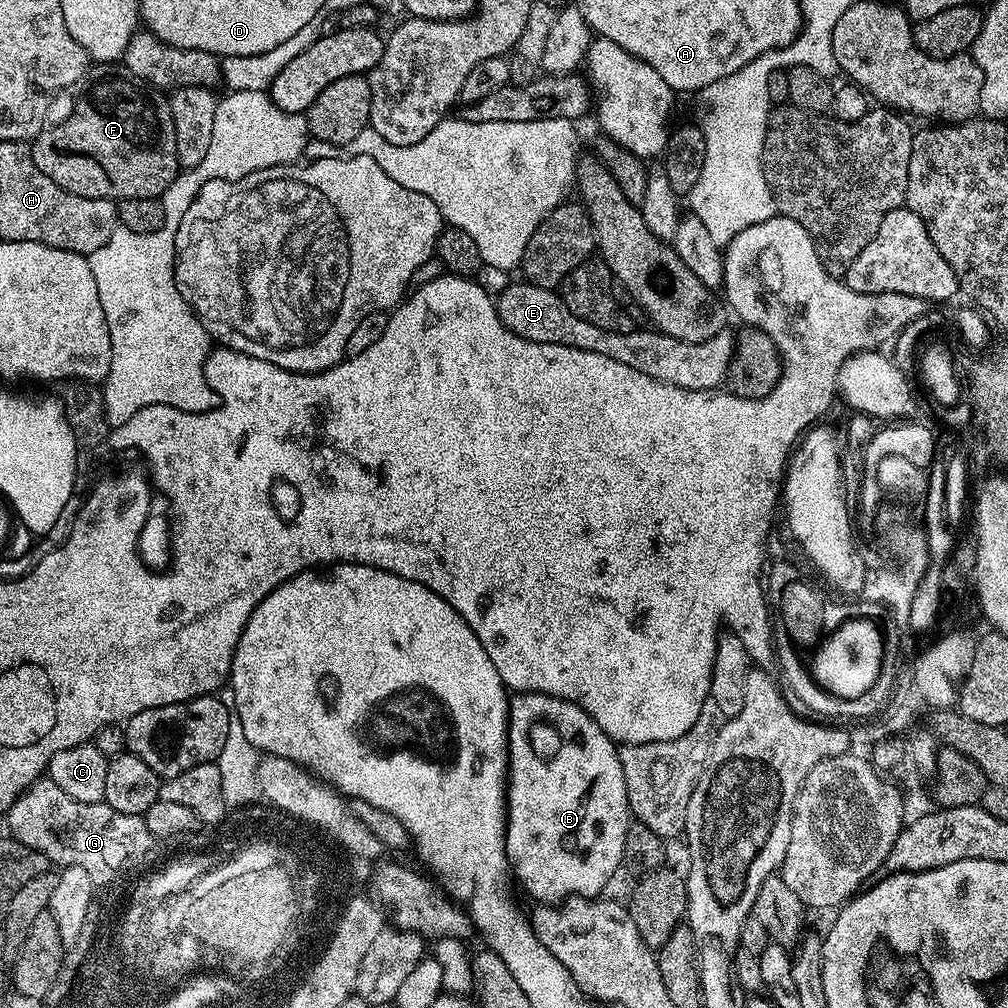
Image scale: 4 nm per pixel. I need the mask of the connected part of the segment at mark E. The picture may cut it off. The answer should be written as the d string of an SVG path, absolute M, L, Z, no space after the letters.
M527 282L519 283L510 285L496 300L496 312L500 320L511 332L518 334L518 338L539 344L557 344L583 352L606 354L606 358L614 358L614 362L634 366L634 370L642 370L642 374L658 382L673 384L686 390L711 392L727 381L730 362L736 353L736 338L731 331L719 332L714 334L714 338L695 344L670 338L670 334L659 330L602 330L602 326L594 326L594 322L585 322L583 318L578 318L578 314L574 314L574 310L566 306L559 291Z

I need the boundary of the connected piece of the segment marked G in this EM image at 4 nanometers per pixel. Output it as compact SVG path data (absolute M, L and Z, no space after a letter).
M41 778L21 792L6 813L11 839L38 850L53 865L82 866L97 885L108 886L127 864L140 860L154 845L154 837L143 816L122 814L109 804L87 804L58 790L54 782Z

